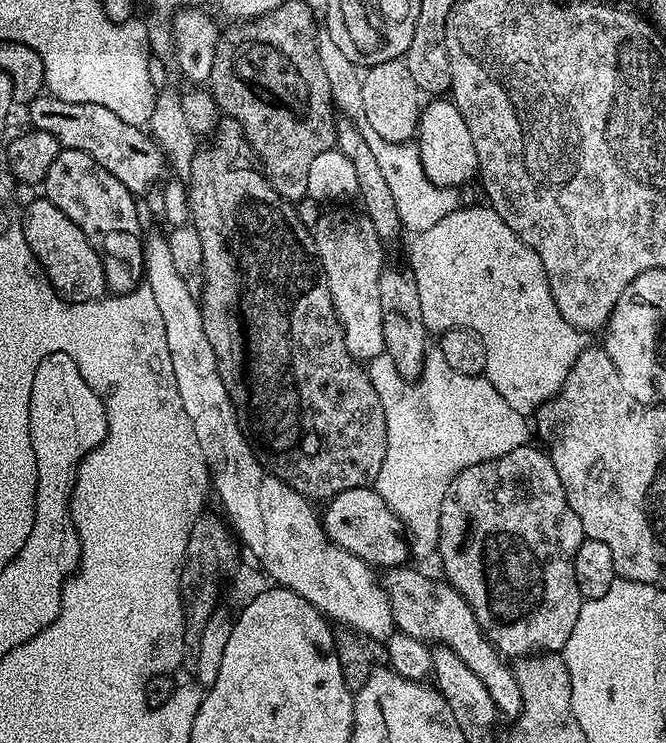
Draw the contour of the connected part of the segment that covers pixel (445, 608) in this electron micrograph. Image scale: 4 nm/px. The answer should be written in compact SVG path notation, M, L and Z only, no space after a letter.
M401 566L398 568L389 568L383 573L382 583L384 585L384 593L388 595L388 601L392 607L392 622L399 631L410 634L410 638L418 638L425 642L431 642L436 646L443 646L454 650L458 654L458 658L462 662L466 662L466 666L470 668L487 686L490 692L490 698L494 698L494 706L497 713L501 717L515 718L520 715L520 707L522 706L522 694L518 690L518 682L516 681L515 671L506 665L505 657L501 656L488 637L484 635L484 631L478 626L478 622L474 618L474 614L470 610L470 606L462 598L462 594L458 594L458 590L454 590L452 585L443 578L435 580L432 576L427 576L424 572L419 572L416 568L408 568L409 566Z

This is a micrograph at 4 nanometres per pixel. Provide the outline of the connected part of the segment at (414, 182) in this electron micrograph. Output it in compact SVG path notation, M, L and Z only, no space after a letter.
M361 110L355 113L354 119L363 140L369 144L371 152L374 153L374 159L378 161L378 167L382 169L386 183L390 185L394 202L398 205L400 227L405 233L415 234L422 230L430 230L430 226L434 226L434 222L442 222L442 218L446 218L446 214L461 207L462 200L460 200L459 191L456 188L446 188L434 184L424 175L423 170L420 169L419 153L411 143L391 144L390 141L374 132L373 127L366 120L366 114Z

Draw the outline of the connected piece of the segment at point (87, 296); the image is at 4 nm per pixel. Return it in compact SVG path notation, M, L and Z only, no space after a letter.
M47 198L39 199L26 204L22 212L26 242L34 258L38 258L52 287L63 300L81 304L101 299L108 292L108 283L94 246L90 246L86 234L82 234L82 230L74 226L74 222L70 222L70 218L66 218L66 214L62 214L62 210L54 206L54 202Z

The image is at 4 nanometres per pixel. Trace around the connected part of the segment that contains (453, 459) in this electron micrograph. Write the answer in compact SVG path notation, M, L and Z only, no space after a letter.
M438 346L429 347L424 354L424 365L414 382L403 380L387 354L375 356L367 361L366 371L386 414L386 458L382 458L382 470L378 470L375 482L377 494L390 506L390 510L404 523L404 531L410 541L410 552L413 557L424 560L437 551L440 542L440 507L444 501L450 482L462 470L478 462L502 458L510 450L518 450L529 443L529 421L518 410L514 410L494 390L488 377L471 376L454 370L442 358Z

